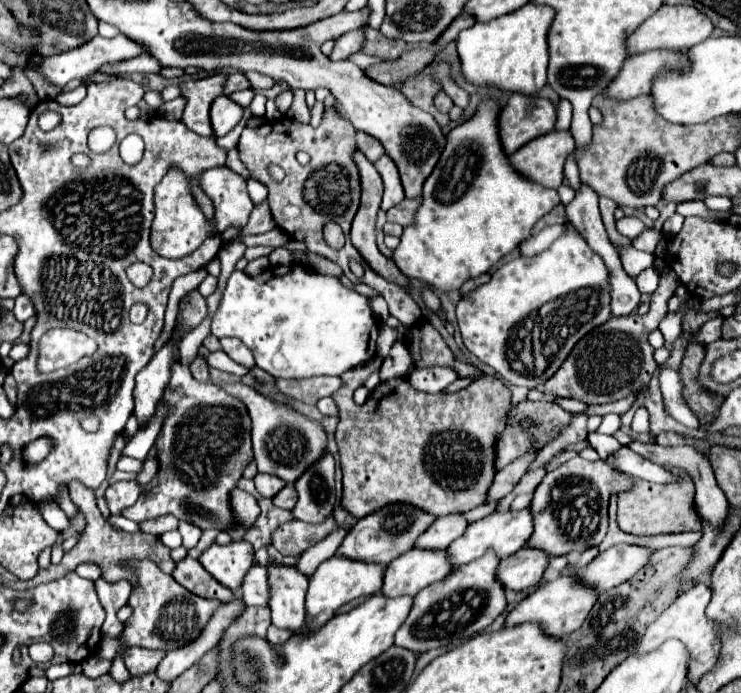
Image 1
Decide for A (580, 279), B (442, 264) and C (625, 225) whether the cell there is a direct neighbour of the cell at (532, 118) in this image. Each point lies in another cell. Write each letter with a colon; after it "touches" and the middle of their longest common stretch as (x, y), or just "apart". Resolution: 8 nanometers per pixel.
A: apart
B: touches (498, 135)
C: apart

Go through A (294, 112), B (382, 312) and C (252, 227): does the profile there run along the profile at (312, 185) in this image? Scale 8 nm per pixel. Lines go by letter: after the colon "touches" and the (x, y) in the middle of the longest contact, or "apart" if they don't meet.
A: touches (296, 121)
B: touches (386, 302)
C: touches (271, 213)

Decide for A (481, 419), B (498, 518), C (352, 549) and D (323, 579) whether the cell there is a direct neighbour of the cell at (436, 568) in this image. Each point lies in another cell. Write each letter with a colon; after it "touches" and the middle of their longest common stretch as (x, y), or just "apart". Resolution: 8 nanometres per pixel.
A: apart
B: touches (447, 558)
C: touches (399, 555)
D: touches (382, 579)

